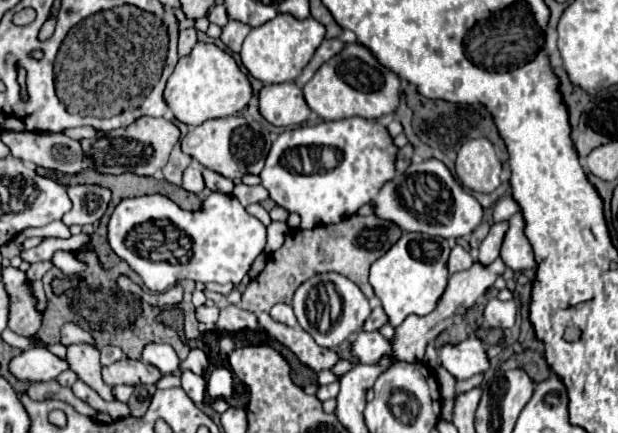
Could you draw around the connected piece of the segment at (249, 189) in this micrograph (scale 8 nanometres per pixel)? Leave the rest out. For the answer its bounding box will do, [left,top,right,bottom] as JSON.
[235,183,268,207]

